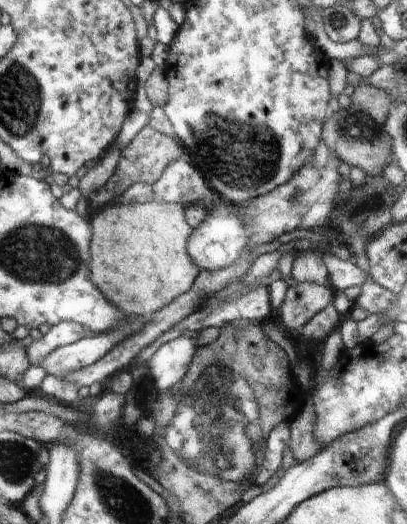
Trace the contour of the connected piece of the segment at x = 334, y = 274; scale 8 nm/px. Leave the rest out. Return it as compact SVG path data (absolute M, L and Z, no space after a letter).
M323 254L321 259L328 271L328 282L336 291L347 289L347 287L359 287L367 277L367 273L363 273L361 268L350 260L341 260L333 254Z

